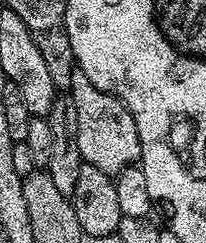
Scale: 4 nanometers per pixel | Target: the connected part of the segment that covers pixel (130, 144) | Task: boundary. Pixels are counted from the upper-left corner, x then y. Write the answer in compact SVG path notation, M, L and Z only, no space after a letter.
M75 72L69 95L77 111L77 147L85 165L97 167L97 171L117 175L125 167L136 164L141 158L141 139L137 135L137 123L123 102L111 93L101 91L89 83L86 74Z

